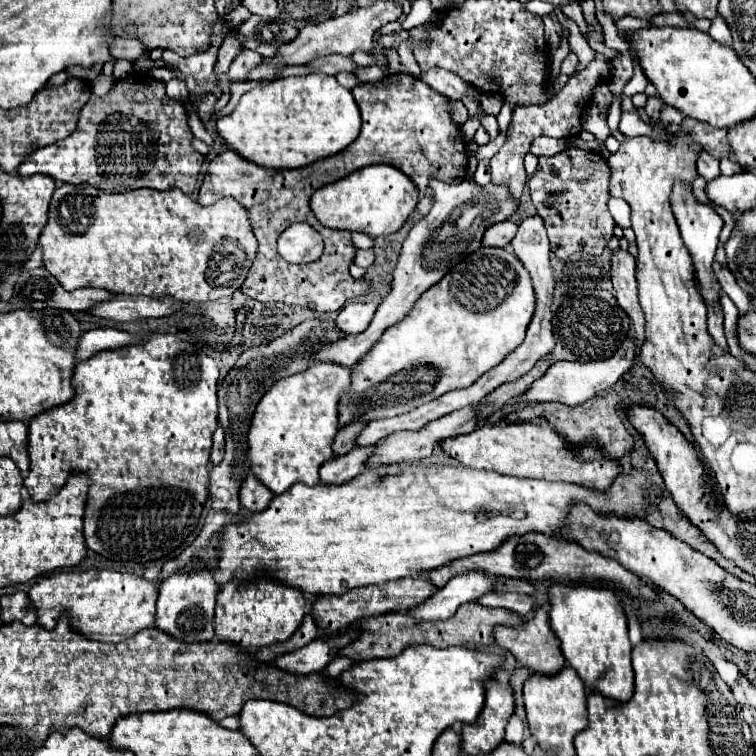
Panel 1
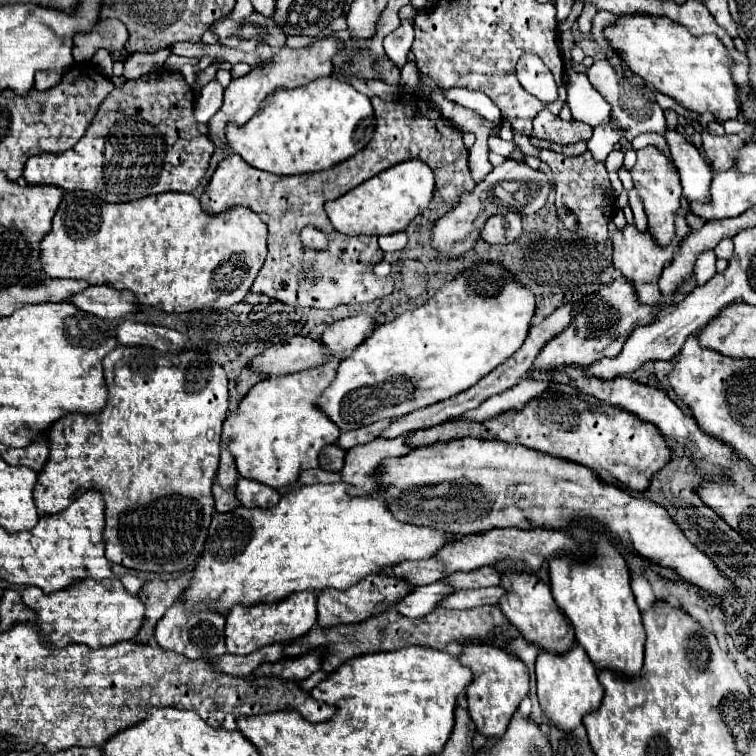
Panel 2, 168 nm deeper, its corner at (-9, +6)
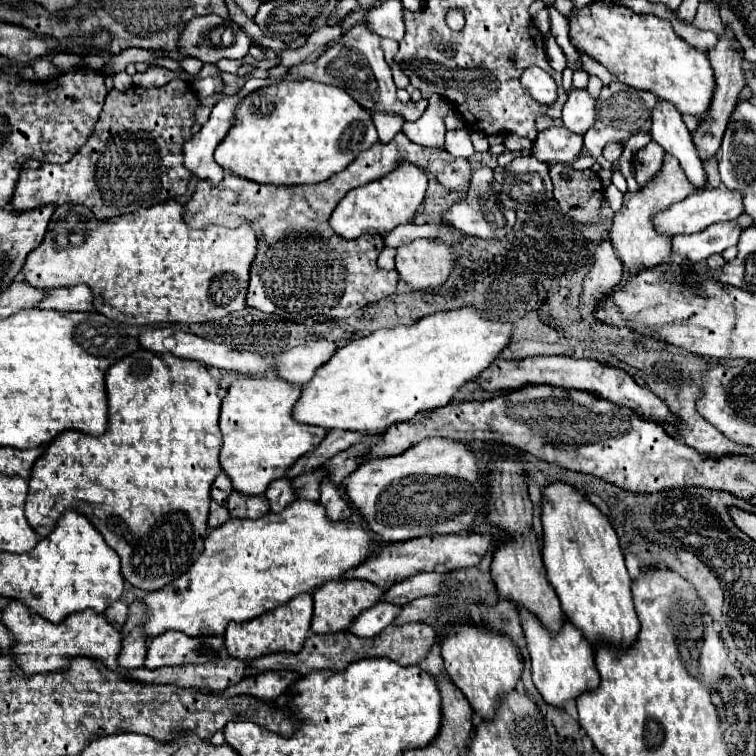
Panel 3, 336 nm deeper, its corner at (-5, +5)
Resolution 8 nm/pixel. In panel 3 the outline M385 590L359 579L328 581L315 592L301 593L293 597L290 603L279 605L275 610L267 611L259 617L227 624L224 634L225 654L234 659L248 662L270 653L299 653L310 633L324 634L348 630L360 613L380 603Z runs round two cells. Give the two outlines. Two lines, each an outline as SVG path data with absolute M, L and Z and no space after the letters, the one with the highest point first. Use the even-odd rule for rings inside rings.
M342 579L328 581L312 592L314 608L310 632L315 634L336 633L348 630L360 613L380 603L385 590L359 579Z
M301 593L293 597L290 603L279 605L275 610L267 611L251 621L227 624L224 634L224 653L246 662L270 653L299 653L311 633L313 608L312 593Z

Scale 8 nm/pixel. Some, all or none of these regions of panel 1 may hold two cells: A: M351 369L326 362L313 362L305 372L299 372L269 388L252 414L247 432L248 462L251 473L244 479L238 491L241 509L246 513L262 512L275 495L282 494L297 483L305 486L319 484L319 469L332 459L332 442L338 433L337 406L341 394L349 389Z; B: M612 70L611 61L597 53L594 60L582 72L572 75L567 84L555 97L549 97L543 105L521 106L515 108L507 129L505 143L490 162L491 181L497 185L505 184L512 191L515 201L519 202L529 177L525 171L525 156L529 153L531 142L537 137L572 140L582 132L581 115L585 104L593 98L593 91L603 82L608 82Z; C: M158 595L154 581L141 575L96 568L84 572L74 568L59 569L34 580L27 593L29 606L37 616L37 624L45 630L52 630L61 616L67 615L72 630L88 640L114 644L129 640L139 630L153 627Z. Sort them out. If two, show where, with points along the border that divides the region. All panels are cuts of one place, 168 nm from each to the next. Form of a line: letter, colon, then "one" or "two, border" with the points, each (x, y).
A: two, border (251, 473), (263, 483), (274, 495)
B: one
C: one

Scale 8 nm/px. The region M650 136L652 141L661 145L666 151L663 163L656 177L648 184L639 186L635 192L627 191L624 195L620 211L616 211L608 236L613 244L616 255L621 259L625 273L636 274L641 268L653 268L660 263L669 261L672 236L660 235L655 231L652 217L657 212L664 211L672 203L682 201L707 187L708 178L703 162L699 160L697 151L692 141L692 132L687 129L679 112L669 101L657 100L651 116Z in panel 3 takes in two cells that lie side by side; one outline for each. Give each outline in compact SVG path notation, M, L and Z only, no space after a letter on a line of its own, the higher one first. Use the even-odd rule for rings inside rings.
M657 100L651 116L650 136L661 145L666 154L674 155L690 184L706 188L708 178L703 162L699 160L692 141L692 132L687 129L679 112L669 101Z
M666 154L660 172L653 177L653 180L646 185L639 186L635 192L627 191L625 193L623 205L620 211L614 213L615 216L608 232L625 273L636 274L638 269L656 267L673 257L670 246L672 236L657 233L653 227L652 217L656 216L657 212L670 207L672 203L682 201L699 190L701 189L690 184L678 159L674 155Z

